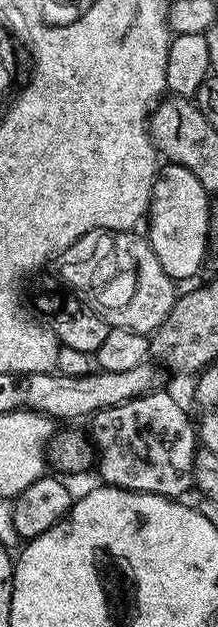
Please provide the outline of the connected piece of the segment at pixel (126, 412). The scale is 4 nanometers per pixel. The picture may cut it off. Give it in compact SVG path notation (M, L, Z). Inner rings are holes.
M164 389L139 395L124 403L106 407L90 416L89 438L97 456L97 472L108 487L120 487L137 493L164 495L166 499L179 499L193 487L191 467L195 464L197 427L187 411Z

